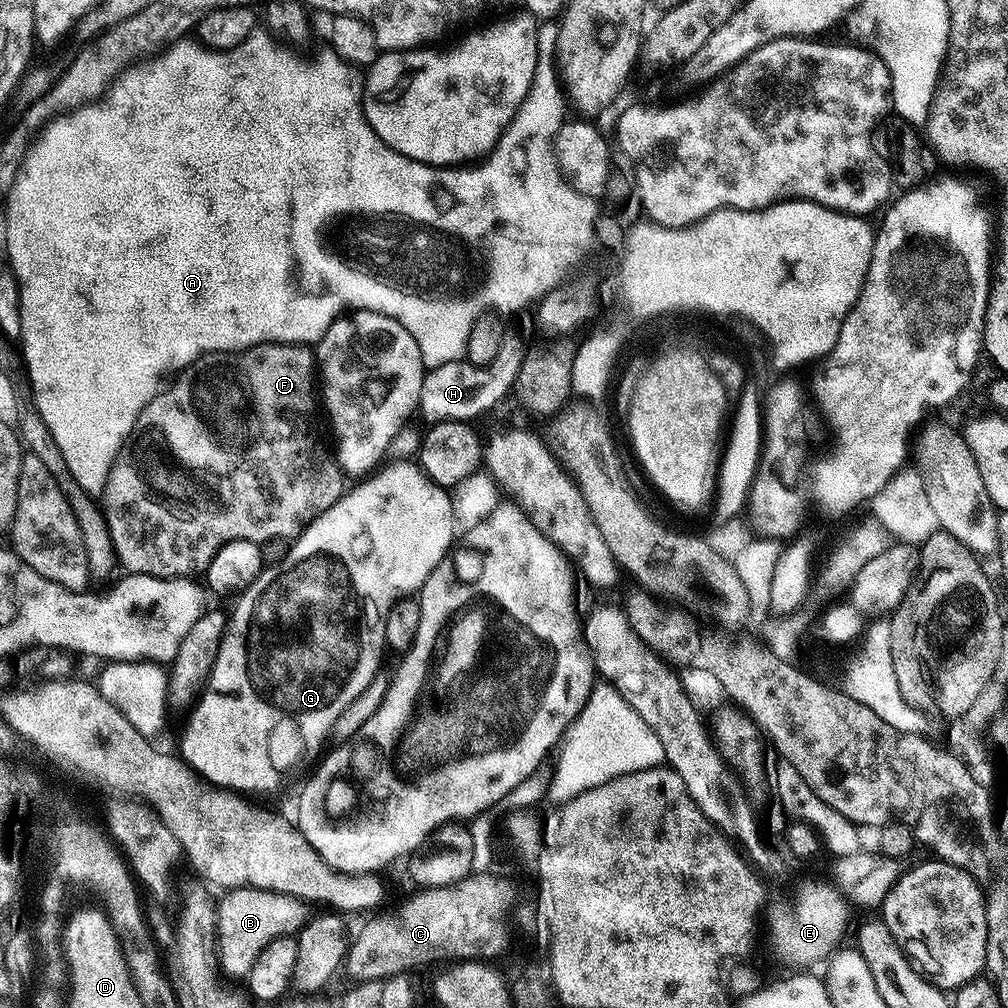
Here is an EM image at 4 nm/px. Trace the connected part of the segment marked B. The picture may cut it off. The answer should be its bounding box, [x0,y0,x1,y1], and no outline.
[216,888,306,978]

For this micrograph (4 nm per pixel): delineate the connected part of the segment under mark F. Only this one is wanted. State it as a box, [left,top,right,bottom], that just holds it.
[102,344,346,577]

